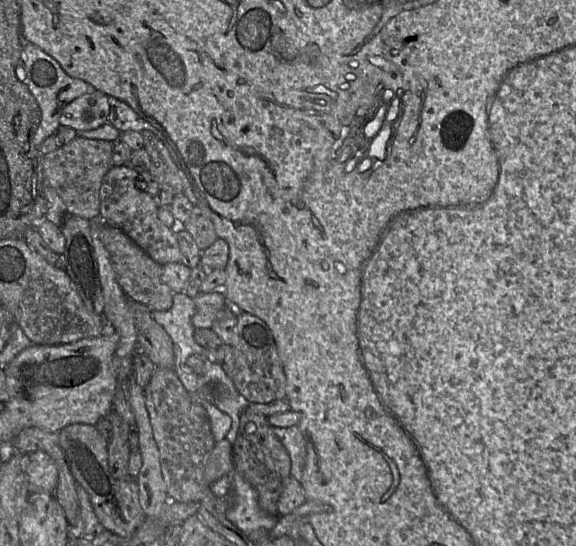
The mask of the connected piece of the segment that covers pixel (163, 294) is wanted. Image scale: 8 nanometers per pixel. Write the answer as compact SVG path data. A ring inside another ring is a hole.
M101 220L100 239L109 252L117 282L126 296L144 304L152 311L166 311L172 307L175 292L162 281L162 266L132 241L122 230Z

